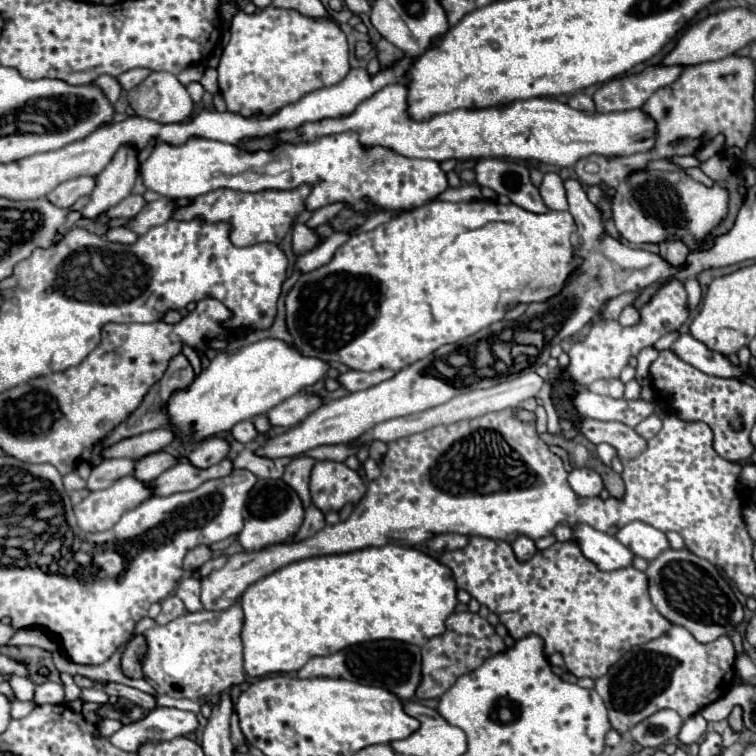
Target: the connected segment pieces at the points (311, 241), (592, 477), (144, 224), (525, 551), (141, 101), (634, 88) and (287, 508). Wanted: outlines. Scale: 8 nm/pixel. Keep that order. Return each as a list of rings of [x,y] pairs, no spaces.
[[[294,224],[291,233],[292,250],[295,250],[297,256],[301,256],[303,252],[307,252],[319,244],[319,236],[305,224]]]
[[[573,468],[569,472],[569,484],[579,496],[597,496],[603,490],[601,476],[591,468]]]
[[[159,198],[155,202],[149,202],[135,218],[133,222],[129,224],[129,228],[137,234],[145,234],[151,226],[157,226],[157,224],[165,224],[173,212],[175,212],[177,204],[173,198]]]
[[[519,536],[519,538],[511,544],[511,548],[513,548],[513,554],[515,554],[515,558],[517,558],[519,562],[525,562],[525,560],[533,558],[533,554],[537,552],[535,542],[529,540],[527,536]]]
[[[151,72],[147,80],[127,92],[127,100],[135,114],[165,124],[183,122],[193,112],[187,88],[169,72]]]
[[[653,64],[641,70],[639,74],[627,74],[623,78],[615,78],[607,84],[603,84],[595,94],[593,102],[597,112],[619,112],[619,110],[633,110],[641,108],[649,96],[663,88],[673,84],[685,66],[673,64]]]
[[[259,478],[253,490],[249,492],[249,500],[243,508],[243,518],[245,526],[239,532],[239,544],[247,552],[257,552],[273,544],[287,542],[295,536],[303,522],[303,506],[299,496],[283,482],[283,480],[263,480]]]

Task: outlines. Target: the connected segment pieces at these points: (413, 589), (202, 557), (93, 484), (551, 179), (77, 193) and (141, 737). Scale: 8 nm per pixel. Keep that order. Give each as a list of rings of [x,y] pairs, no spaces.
[[[389,542],[387,546],[381,546],[381,548],[363,548],[363,550],[355,550],[355,552],[347,552],[347,554],[315,556],[315,558],[291,562],[291,564],[271,572],[269,576],[257,580],[255,584],[251,584],[245,590],[245,594],[241,596],[241,606],[245,610],[245,626],[243,626],[243,632],[241,632],[243,646],[245,646],[245,652],[243,652],[243,656],[245,656],[245,672],[249,676],[253,676],[253,678],[259,678],[259,676],[277,674],[277,672],[297,672],[313,656],[329,656],[333,652],[339,652],[339,650],[343,650],[347,646],[361,644],[361,642],[401,640],[401,642],[407,642],[407,644],[423,646],[429,638],[439,636],[439,634],[445,632],[445,620],[457,606],[457,586],[455,586],[451,570],[445,564],[433,560],[431,556],[427,556],[425,552],[417,550],[415,547],[409,548],[409,546],[401,546],[398,543]]]
[[[197,546],[197,548],[193,548],[193,550],[187,552],[183,566],[185,566],[185,568],[199,568],[199,566],[203,566],[207,560],[211,560],[211,558],[213,558],[213,552],[211,552],[209,546]]]
[[[127,458],[103,460],[99,466],[95,466],[91,470],[91,476],[87,480],[87,488],[89,490],[109,488],[115,480],[133,474],[133,470],[135,470],[135,460],[127,460]]]
[[[547,172],[539,186],[539,192],[549,210],[567,210],[567,196],[565,196],[563,180],[559,178],[559,174]]]
[[[81,176],[81,178],[73,178],[67,180],[63,184],[59,184],[49,196],[47,200],[57,204],[59,208],[69,208],[73,206],[81,196],[89,196],[95,188],[95,178],[93,176]]]
[[[155,708],[143,720],[123,726],[109,740],[113,746],[125,752],[137,752],[137,748],[145,742],[161,742],[173,740],[177,736],[185,736],[195,732],[199,726],[197,714],[177,710],[177,708]]]

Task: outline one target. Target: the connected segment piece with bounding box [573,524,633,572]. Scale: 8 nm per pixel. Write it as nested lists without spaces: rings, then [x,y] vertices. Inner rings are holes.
[[[581,524],[573,532],[573,540],[579,544],[583,556],[603,572],[613,572],[631,566],[633,552],[629,552],[629,548],[625,548],[615,536]]]

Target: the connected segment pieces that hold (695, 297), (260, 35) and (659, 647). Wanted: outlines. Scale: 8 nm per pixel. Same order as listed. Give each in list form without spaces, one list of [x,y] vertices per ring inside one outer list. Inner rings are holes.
[[[689,278],[685,282],[685,290],[687,290],[687,308],[689,310],[695,310],[699,300],[701,300],[701,288],[699,288],[699,282],[695,278]]]
[[[267,6],[255,14],[245,14],[231,22],[231,40],[221,54],[217,66],[219,90],[231,112],[269,112],[269,108],[281,108],[289,100],[299,100],[313,88],[325,88],[337,84],[341,76],[349,72],[349,46],[343,30],[329,18],[309,18],[297,10]]]
[[[671,626],[665,636],[625,652],[605,676],[595,680],[595,690],[609,710],[611,726],[625,734],[635,724],[663,708],[671,708],[687,720],[707,704],[723,698],[733,686],[733,678],[735,650],[731,638],[721,636],[711,644],[701,644],[689,630]]]

